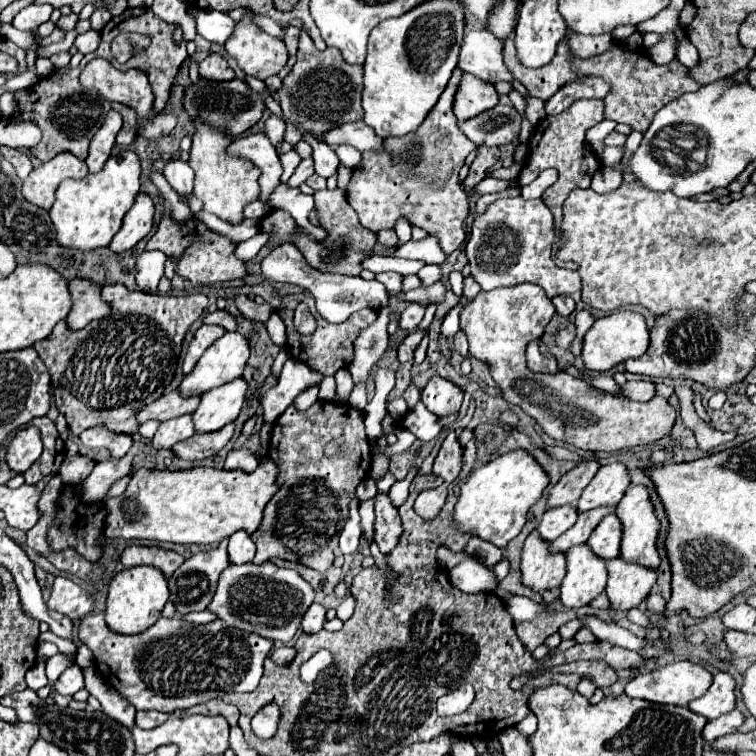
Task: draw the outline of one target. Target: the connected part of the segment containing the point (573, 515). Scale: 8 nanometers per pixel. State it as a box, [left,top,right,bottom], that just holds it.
[538,506,578,542]

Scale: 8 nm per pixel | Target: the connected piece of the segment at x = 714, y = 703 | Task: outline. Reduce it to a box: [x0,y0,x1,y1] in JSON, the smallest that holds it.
[688,672,736,720]

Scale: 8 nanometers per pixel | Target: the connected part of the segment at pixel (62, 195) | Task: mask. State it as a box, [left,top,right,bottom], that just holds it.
[50,150,140,250]

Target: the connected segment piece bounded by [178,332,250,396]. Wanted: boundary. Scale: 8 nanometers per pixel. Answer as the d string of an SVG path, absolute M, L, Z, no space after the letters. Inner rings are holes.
M226 332L198 360L194 370L184 376L180 392L184 396L204 394L210 388L242 376L250 356L250 340L240 332Z

